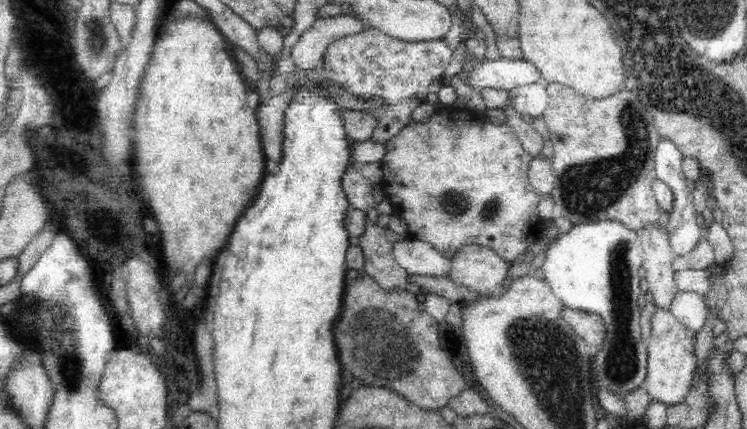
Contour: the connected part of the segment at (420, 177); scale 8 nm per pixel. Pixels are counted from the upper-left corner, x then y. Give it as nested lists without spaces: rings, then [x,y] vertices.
[[[441,105],[428,120],[424,122],[412,120],[411,123],[404,127],[395,137],[392,137],[389,141],[385,141],[384,143],[387,149],[385,157],[380,162],[383,170],[382,188],[393,204],[395,212],[404,218],[410,238],[430,243],[436,251],[441,252],[446,258],[453,257],[455,252],[465,244],[488,247],[494,252],[497,252],[498,256],[501,256],[510,264],[510,262],[516,260],[520,254],[524,254],[524,252],[528,250],[528,246],[541,235],[540,230],[543,227],[543,223],[538,216],[538,209],[536,209],[538,208],[540,197],[530,186],[528,180],[528,168],[530,162],[533,160],[533,156],[525,151],[512,127],[506,124],[490,123],[490,121],[485,119],[481,114],[478,114],[476,117],[472,117],[470,113],[458,115],[458,111],[456,111],[454,106],[444,107],[444,105]]]

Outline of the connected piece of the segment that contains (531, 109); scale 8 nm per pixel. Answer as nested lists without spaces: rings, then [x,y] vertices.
[[[532,83],[509,91],[509,104],[520,114],[542,117],[548,104],[545,83]]]

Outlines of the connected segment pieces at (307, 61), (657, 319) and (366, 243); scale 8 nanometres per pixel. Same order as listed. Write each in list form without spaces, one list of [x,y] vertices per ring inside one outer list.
[[[351,14],[328,18],[317,16],[312,26],[307,28],[292,46],[290,56],[302,74],[314,75],[331,42],[366,28],[359,18]]]
[[[655,308],[656,313],[652,318],[652,334],[647,344],[647,368],[643,386],[654,401],[664,405],[678,405],[684,403],[684,399],[690,392],[690,382],[698,364],[695,356],[696,332],[680,322],[662,308]]]
[[[367,220],[364,234],[359,238],[365,261],[363,273],[370,276],[384,292],[407,290],[417,295],[421,288],[410,283],[408,275],[396,262],[393,243],[387,240],[374,240],[380,234],[380,225]]]

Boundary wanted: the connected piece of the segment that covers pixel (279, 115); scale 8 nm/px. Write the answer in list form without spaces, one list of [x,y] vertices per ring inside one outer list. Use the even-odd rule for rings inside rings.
[[[286,90],[270,98],[267,104],[259,102],[256,108],[256,120],[266,160],[279,162],[282,158],[284,114],[292,102],[294,102],[294,92]]]

